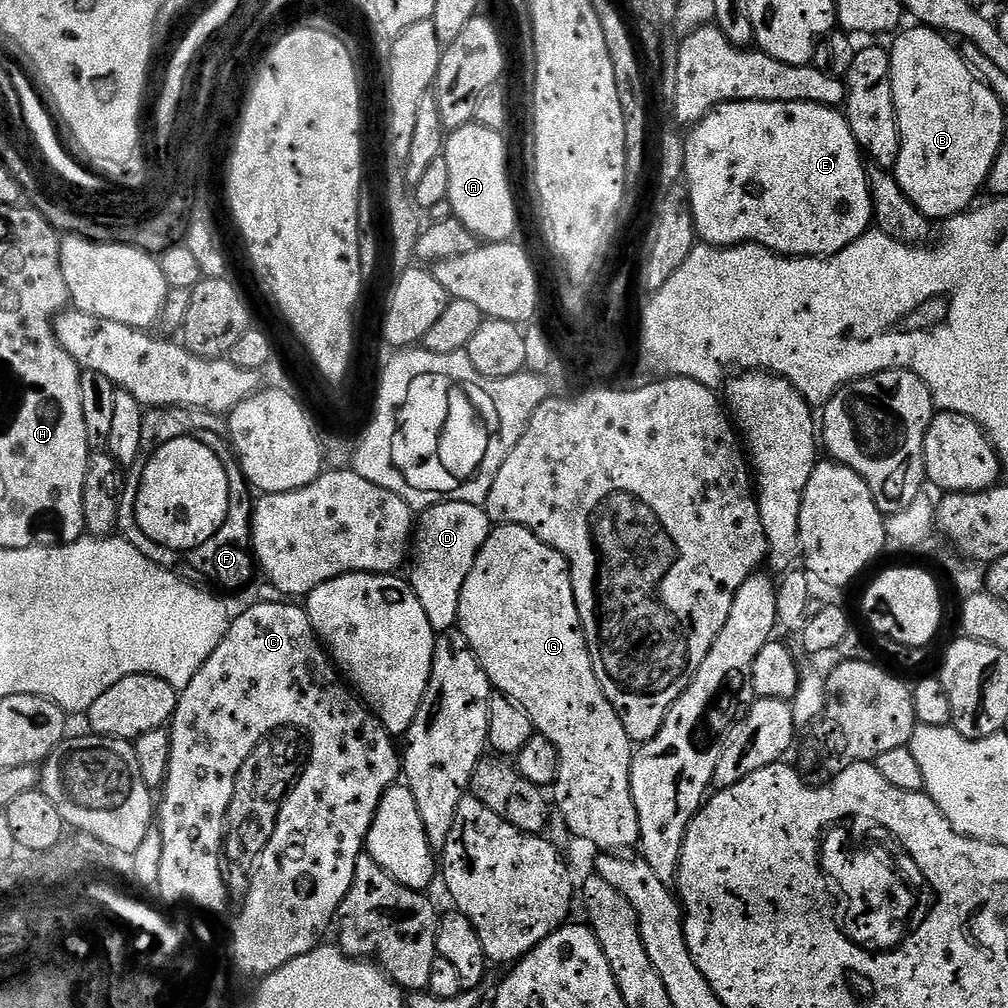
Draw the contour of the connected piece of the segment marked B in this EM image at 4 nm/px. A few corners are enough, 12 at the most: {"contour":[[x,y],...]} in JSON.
{"contour":[[945,33],[890,44],[894,175],[933,222],[969,211],[1006,106]]}

